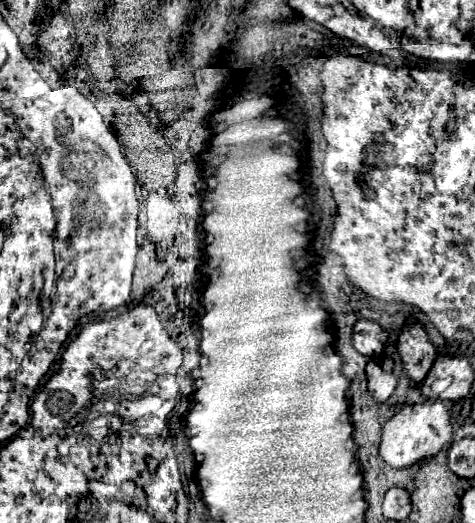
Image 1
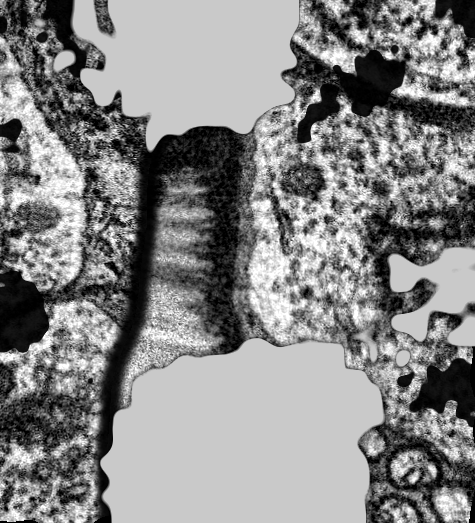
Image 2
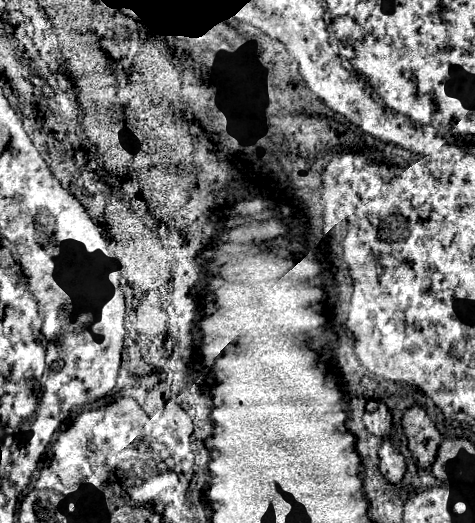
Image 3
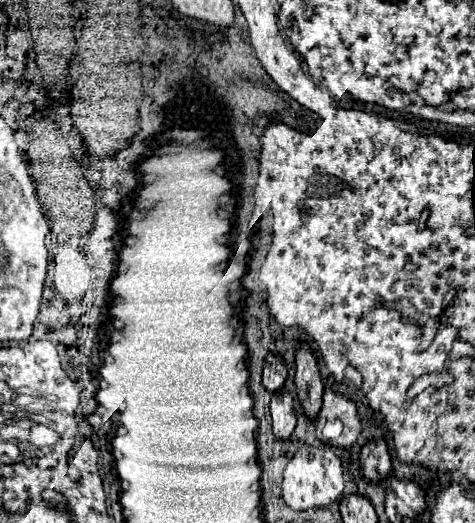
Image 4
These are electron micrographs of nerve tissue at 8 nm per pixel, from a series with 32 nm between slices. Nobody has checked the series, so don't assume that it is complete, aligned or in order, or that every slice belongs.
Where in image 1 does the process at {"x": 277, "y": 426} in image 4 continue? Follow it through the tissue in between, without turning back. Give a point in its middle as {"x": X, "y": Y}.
{"x": 382, "y": 384}

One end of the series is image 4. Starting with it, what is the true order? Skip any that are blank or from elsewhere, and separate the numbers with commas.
4, 1, 3, 2

